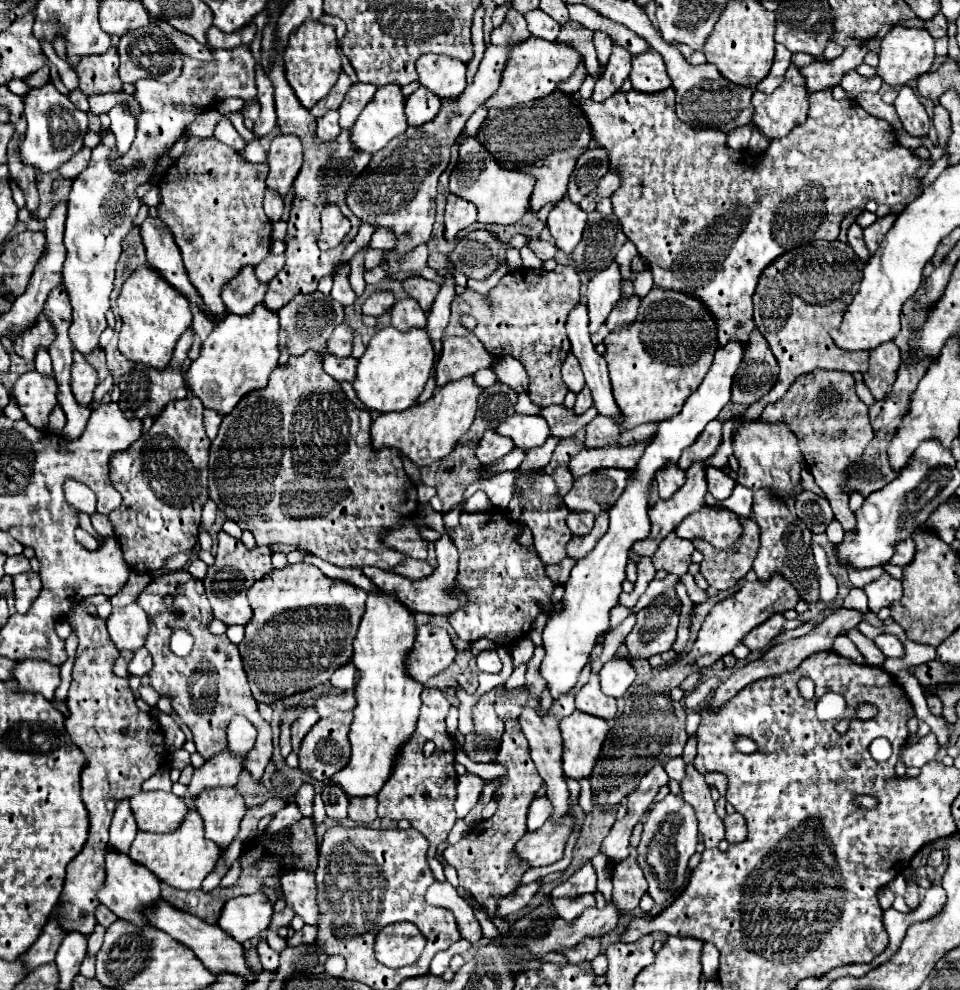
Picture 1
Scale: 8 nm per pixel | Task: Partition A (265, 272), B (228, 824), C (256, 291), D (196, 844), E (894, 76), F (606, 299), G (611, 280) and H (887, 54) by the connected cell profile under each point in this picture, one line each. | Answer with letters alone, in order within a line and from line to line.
A
B
C
D
E H
F G

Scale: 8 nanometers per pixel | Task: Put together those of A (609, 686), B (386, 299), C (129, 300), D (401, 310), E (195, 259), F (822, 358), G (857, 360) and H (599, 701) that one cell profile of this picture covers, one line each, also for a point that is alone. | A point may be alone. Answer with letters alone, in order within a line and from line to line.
A
B
C
D
E
F G
H

